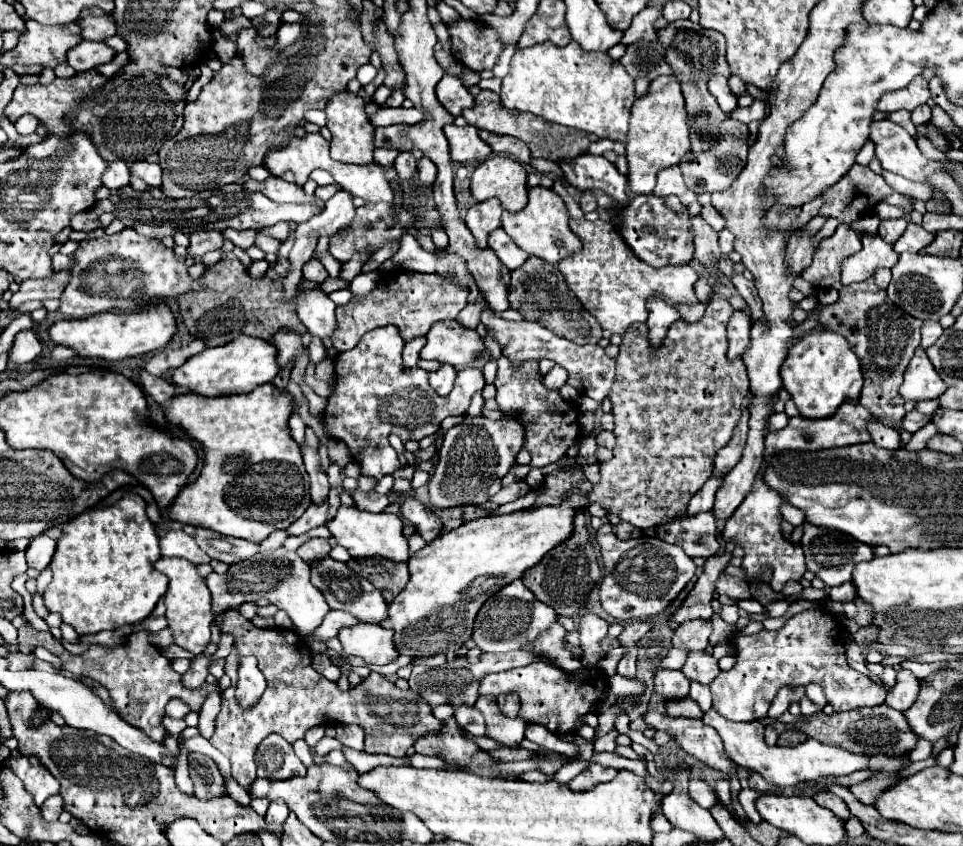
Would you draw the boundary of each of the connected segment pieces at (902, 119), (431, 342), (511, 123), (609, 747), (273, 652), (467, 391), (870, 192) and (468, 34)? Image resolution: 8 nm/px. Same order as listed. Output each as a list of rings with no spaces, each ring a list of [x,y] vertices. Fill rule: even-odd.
[[[896,111],[896,113],[890,113],[886,119],[892,121],[892,123],[902,125],[914,139],[918,137],[918,129],[916,129],[916,125],[910,121],[910,113],[908,113],[908,111]]]
[[[438,321],[432,325],[432,329],[426,335],[426,345],[420,351],[422,359],[436,359],[442,363],[450,363],[454,367],[466,367],[478,359],[484,359],[486,347],[482,337],[476,329],[466,329],[458,321]]]
[[[480,91],[480,95],[476,97],[476,105],[472,109],[462,111],[462,117],[466,119],[468,125],[474,125],[478,129],[486,129],[486,131],[498,133],[498,135],[516,137],[516,139],[520,139],[528,145],[528,149],[534,157],[552,159],[552,161],[574,159],[574,157],[586,153],[588,145],[598,139],[596,135],[590,135],[586,131],[578,131],[578,129],[572,129],[572,127],[562,127],[562,125],[556,125],[556,123],[546,123],[544,119],[538,119],[536,115],[522,115],[520,111],[516,111],[516,115],[514,115],[514,111],[506,111],[506,107],[502,107],[500,95],[492,93],[492,91]]]
[[[615,729],[599,737],[594,743],[595,752],[614,752],[616,748],[615,739],[618,735],[619,732]]]
[[[228,611],[220,621],[220,629],[224,633],[236,635],[238,639],[244,639],[244,653],[256,655],[258,667],[268,683],[260,703],[254,709],[244,711],[234,699],[238,651],[232,651],[224,667],[224,673],[232,679],[232,685],[222,693],[222,709],[216,717],[216,733],[210,739],[210,743],[230,759],[232,777],[240,785],[244,785],[244,789],[256,779],[256,763],[254,763],[256,745],[270,733],[280,733],[288,743],[294,743],[296,739],[302,739],[308,729],[316,725],[332,725],[338,721],[356,723],[366,731],[364,751],[404,757],[406,749],[410,749],[422,735],[436,735],[438,731],[442,731],[442,721],[432,715],[428,703],[424,703],[410,689],[408,691],[398,689],[394,683],[386,681],[378,673],[370,673],[356,689],[340,691],[334,681],[324,679],[320,673],[312,669],[310,651],[304,639],[296,631],[288,631],[280,627],[258,629],[238,611]]]
[[[386,325],[372,329],[360,339],[354,349],[340,353],[334,359],[334,393],[328,397],[328,405],[322,415],[328,437],[344,441],[354,463],[360,465],[362,475],[376,481],[384,475],[392,475],[400,467],[398,455],[388,443],[390,433],[398,433],[404,441],[420,441],[436,433],[440,429],[440,423],[448,415],[464,415],[470,407],[472,395],[476,391],[482,391],[482,387],[486,385],[482,371],[470,367],[458,373],[452,393],[440,397],[430,389],[426,371],[422,371],[420,367],[414,367],[414,371],[406,371],[406,367],[402,367],[402,347],[404,341],[400,339],[398,327]],[[388,391],[390,397],[386,397]]]
[[[856,163],[856,165],[850,169],[850,173],[848,173],[838,185],[834,185],[830,191],[824,193],[824,205],[822,205],[822,209],[820,209],[820,215],[822,215],[822,217],[834,217],[834,219],[838,219],[840,223],[852,225],[852,223],[858,221],[860,217],[872,213],[874,207],[876,207],[878,203],[882,203],[882,201],[900,207],[900,209],[904,211],[904,215],[912,213],[912,197],[906,197],[906,195],[896,193],[896,191],[884,181],[882,175],[876,175],[870,167],[864,167],[864,165],[858,165],[858,163]]]
[[[460,19],[448,25],[448,31],[452,39],[452,55],[472,71],[492,69],[500,57],[500,51],[504,49],[498,33],[480,21]]]

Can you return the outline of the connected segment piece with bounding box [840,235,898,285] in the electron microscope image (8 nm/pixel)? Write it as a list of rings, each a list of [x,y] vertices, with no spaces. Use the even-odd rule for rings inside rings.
[[[864,235],[862,249],[842,261],[842,283],[850,285],[854,281],[866,281],[876,269],[892,269],[898,261],[898,253],[880,235]]]

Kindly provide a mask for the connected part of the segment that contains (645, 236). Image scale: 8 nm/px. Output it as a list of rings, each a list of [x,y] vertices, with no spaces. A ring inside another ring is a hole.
[[[638,195],[620,215],[618,221],[622,227],[618,229],[630,249],[638,259],[652,267],[664,265],[686,265],[692,261],[694,243],[690,235],[690,215],[686,207],[680,203],[676,195],[656,197],[656,195]]]

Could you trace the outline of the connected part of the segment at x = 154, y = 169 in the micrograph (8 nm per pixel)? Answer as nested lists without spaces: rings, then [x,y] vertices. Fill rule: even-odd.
[[[138,161],[130,167],[132,175],[136,175],[138,179],[142,179],[146,185],[150,187],[160,187],[160,177],[162,177],[162,169],[158,163],[148,163],[148,161]]]

